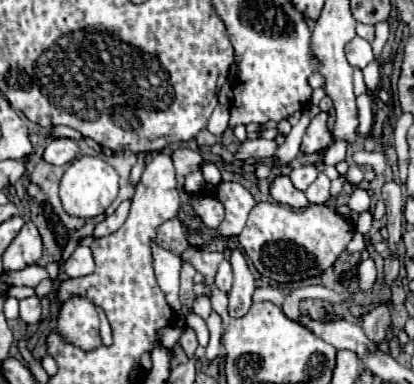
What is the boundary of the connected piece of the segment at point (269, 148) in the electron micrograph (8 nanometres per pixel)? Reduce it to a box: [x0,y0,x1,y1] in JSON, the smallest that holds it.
[235,140,277,162]

